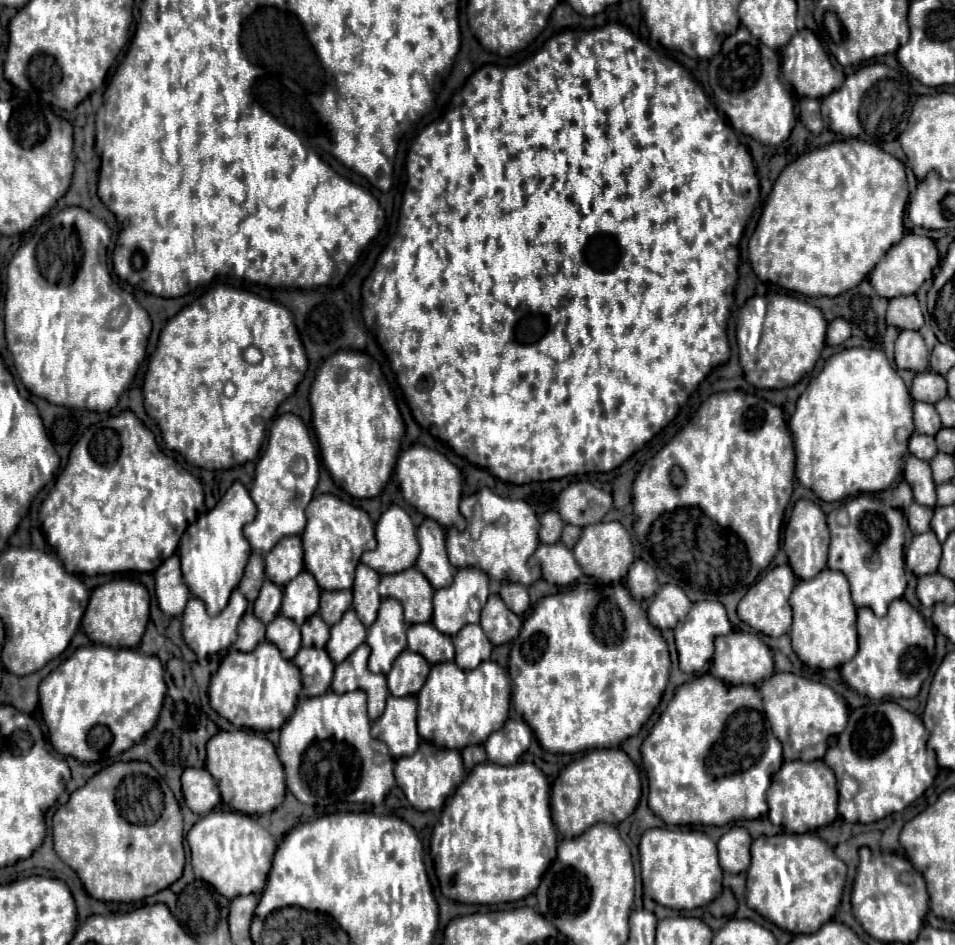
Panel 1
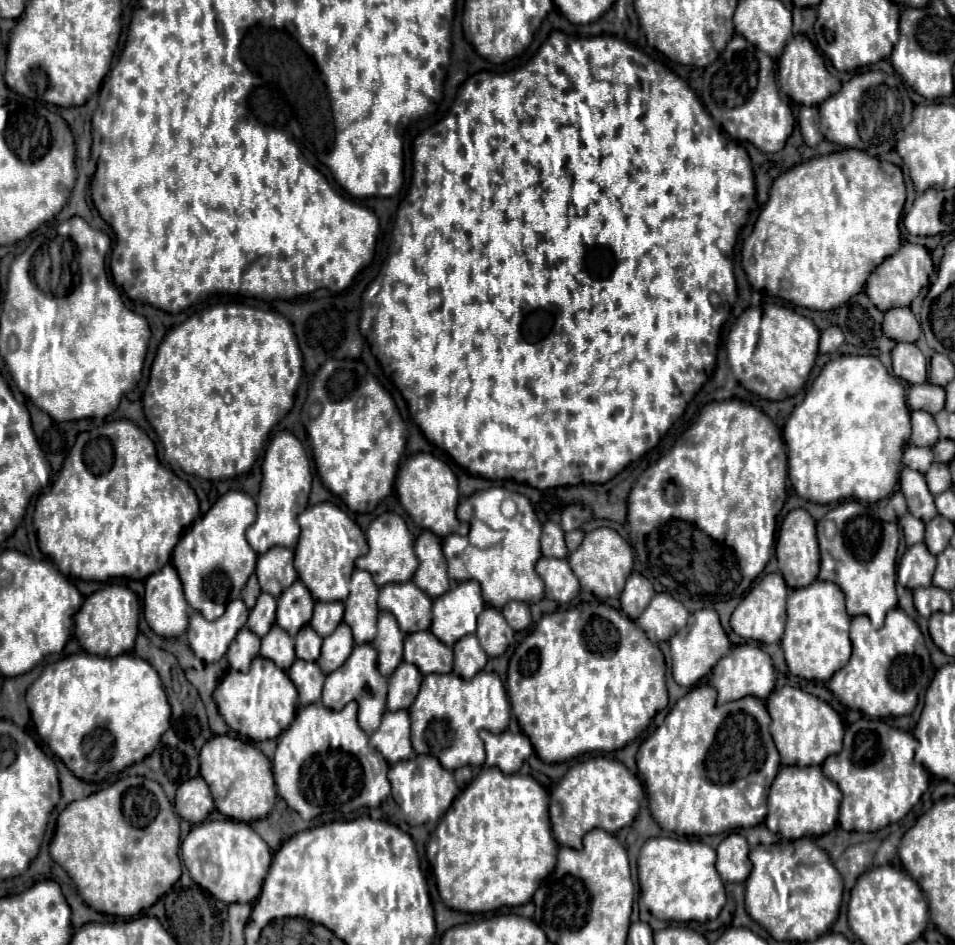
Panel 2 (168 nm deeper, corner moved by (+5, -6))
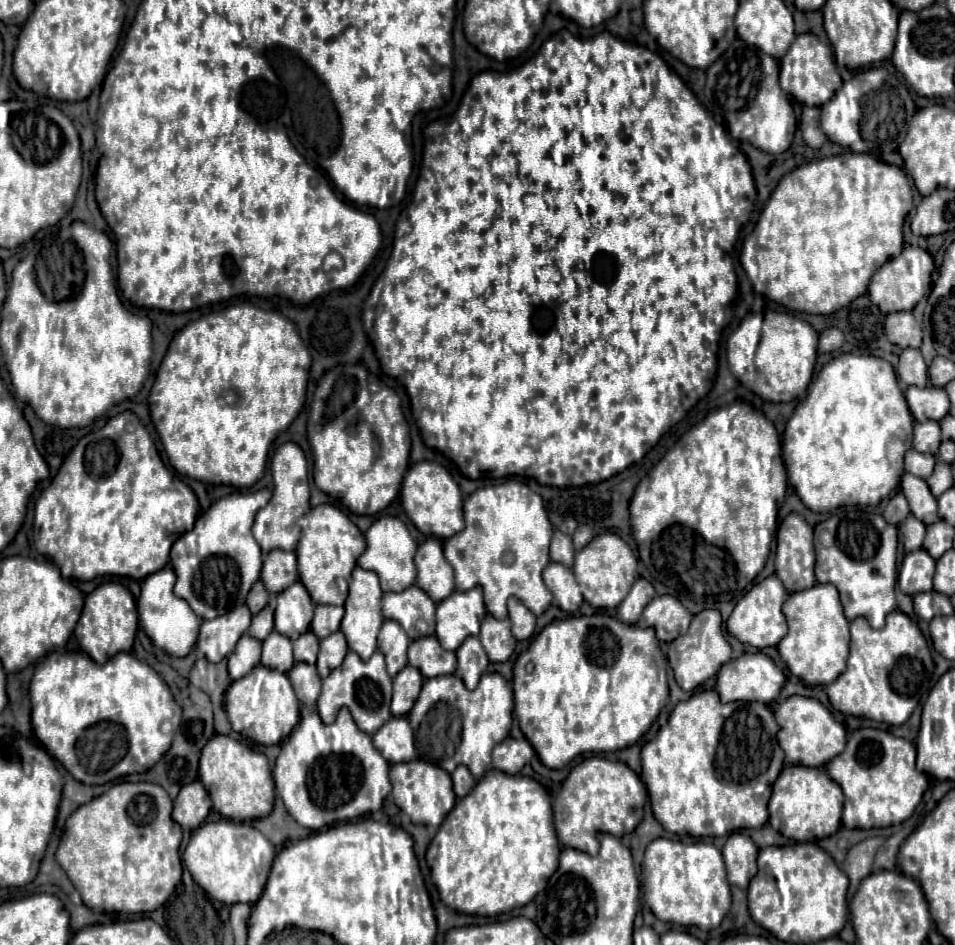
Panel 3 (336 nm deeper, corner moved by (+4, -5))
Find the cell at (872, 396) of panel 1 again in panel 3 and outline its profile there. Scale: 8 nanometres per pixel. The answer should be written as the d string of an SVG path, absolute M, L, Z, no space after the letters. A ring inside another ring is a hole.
M843 353L823 365L817 379L809 385L809 395L795 407L783 433L783 461L787 479L801 501L815 513L827 513L841 505L877 505L903 475L903 457L911 449L913 417L905 395L899 389L891 363L873 355Z

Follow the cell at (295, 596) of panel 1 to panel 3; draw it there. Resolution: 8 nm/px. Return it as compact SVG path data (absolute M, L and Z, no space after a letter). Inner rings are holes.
M297 581L291 587L287 587L283 593L277 595L277 607L275 607L275 631L283 633L285 637L299 637L303 635L313 619L313 601L303 589L303 583Z

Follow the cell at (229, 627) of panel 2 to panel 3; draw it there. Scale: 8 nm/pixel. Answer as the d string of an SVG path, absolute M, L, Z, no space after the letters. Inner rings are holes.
M247 605L225 613L223 617L215 617L211 621L203 621L197 637L197 649L211 661L219 663L233 649L237 639L247 631L251 623L251 611Z

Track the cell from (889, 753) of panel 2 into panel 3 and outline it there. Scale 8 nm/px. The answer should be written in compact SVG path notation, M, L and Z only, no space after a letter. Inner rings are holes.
M855 729L853 733L849 733L845 751L827 763L827 773L843 789L845 809L842 813L842 823L847 829L873 829L903 823L913 815L925 789L929 787L927 775L915 769L915 745L907 739L893 737L889 731L883 729Z

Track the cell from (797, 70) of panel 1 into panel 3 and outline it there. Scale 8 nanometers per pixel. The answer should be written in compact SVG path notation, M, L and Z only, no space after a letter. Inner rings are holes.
M813 33L797 35L797 39L791 45L791 49L781 59L779 83L781 83L781 89L785 93L789 91L789 95L793 95L799 103L803 103L803 105L815 105L815 107L821 107L823 103L827 103L835 95L835 91L843 85L839 73L835 69L833 55L831 55L829 47L823 45L817 39L817 35L813 35Z

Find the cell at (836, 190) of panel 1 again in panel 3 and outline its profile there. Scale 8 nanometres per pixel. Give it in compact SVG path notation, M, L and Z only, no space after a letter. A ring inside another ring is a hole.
M841 153L835 157L827 157L821 161L811 161L805 163L797 169L793 169L791 173L787 173L775 187L775 191L771 193L753 233L745 239L743 243L743 251L741 251L740 261L745 273L749 278L753 289L760 295L775 301L791 311L805 311L805 313L817 313L817 315L829 315L835 313L843 307L847 307L855 297L863 295L867 291L869 279L871 275L891 257L897 257L903 249L903 221L905 215L909 213L909 209L913 207L913 199L911 199L911 185L909 179L905 175L903 169L899 169L897 165L889 165L883 161L877 161L875 157L867 155L867 153Z

